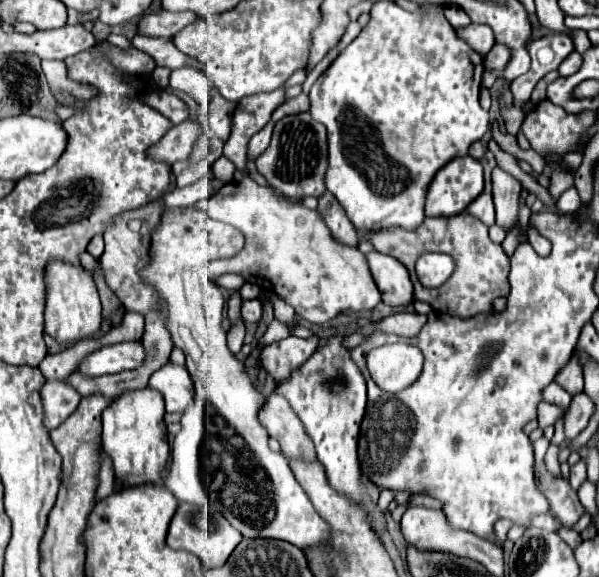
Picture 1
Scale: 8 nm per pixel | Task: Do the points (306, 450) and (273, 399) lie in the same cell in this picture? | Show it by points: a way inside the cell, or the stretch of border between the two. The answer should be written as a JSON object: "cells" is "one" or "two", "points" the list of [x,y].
{"cells":"one","points":[[289,424]]}

